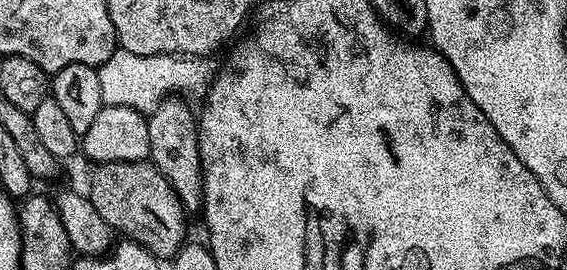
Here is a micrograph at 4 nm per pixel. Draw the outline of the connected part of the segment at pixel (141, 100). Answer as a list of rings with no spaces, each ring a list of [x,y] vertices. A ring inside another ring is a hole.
[[[116,54],[110,56],[97,71],[101,84],[123,84],[123,90],[129,96],[131,108],[139,111],[152,109],[156,102],[178,94],[183,98],[192,98],[208,91],[212,83],[210,59],[202,56],[176,54],[174,56],[133,56]]]

